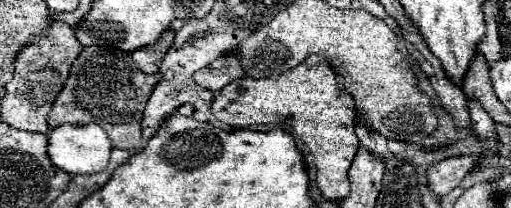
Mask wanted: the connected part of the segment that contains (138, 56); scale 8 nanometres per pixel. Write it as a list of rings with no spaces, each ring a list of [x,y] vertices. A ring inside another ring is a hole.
[[[167,29],[159,41],[155,45],[149,45],[149,47],[143,47],[143,49],[137,49],[131,53],[135,65],[147,73],[147,75],[153,75],[159,71],[159,65],[161,65],[161,59],[165,57],[165,53],[169,51],[169,47],[173,45],[173,37],[175,33],[171,29]]]

